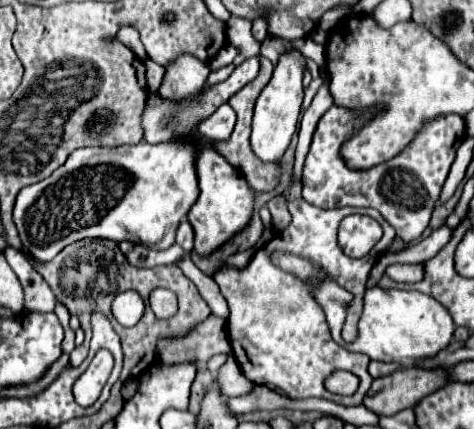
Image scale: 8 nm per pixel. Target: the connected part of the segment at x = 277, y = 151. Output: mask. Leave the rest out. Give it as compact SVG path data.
M290 47L286 53L280 55L270 83L264 87L264 91L260 93L260 97L256 101L250 145L252 145L252 151L262 161L280 161L284 151L290 145L290 139L296 131L302 97L304 97L304 91L302 91L304 71L306 71L306 57L298 49Z

